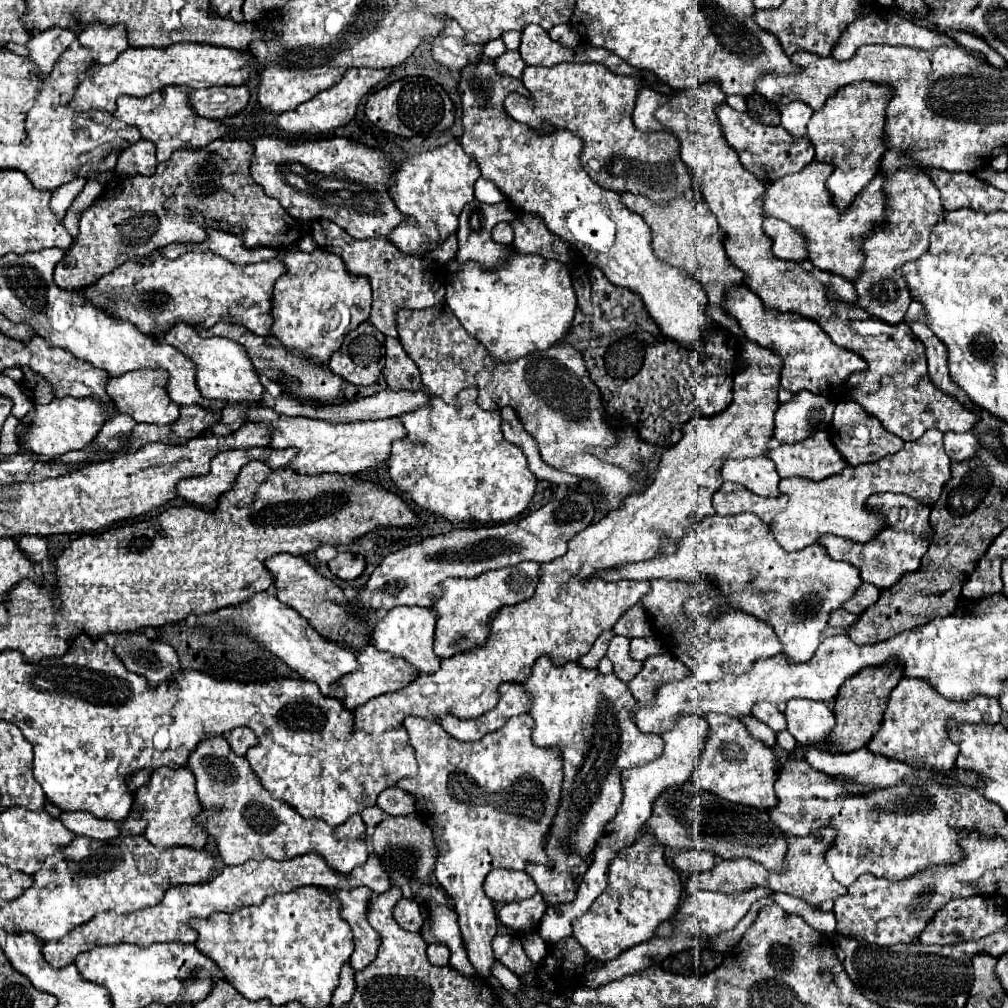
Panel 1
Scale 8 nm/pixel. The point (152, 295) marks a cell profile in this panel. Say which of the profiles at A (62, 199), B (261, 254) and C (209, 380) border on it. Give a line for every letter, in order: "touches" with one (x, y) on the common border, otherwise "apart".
A: apart
B: touches (217, 255)
C: touches (175, 324)

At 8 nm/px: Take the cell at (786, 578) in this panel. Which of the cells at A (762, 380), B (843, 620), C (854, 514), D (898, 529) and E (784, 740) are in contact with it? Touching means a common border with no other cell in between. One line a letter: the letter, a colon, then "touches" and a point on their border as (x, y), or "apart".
A: touches (621, 564)
B: touches (830, 613)
C: touches (766, 528)
D: touches (841, 560)
E: apart

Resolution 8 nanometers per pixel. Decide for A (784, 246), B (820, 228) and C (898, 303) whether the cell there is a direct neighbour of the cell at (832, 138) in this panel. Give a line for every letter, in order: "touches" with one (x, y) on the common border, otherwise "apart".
A: apart
B: touches (828, 191)
C: touches (880, 161)

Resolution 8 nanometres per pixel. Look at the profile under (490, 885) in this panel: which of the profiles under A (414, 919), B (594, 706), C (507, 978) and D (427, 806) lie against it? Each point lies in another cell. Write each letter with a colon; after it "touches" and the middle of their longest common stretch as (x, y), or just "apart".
A: apart
B: touches (533, 880)
C: apart
D: touches (493, 870)

